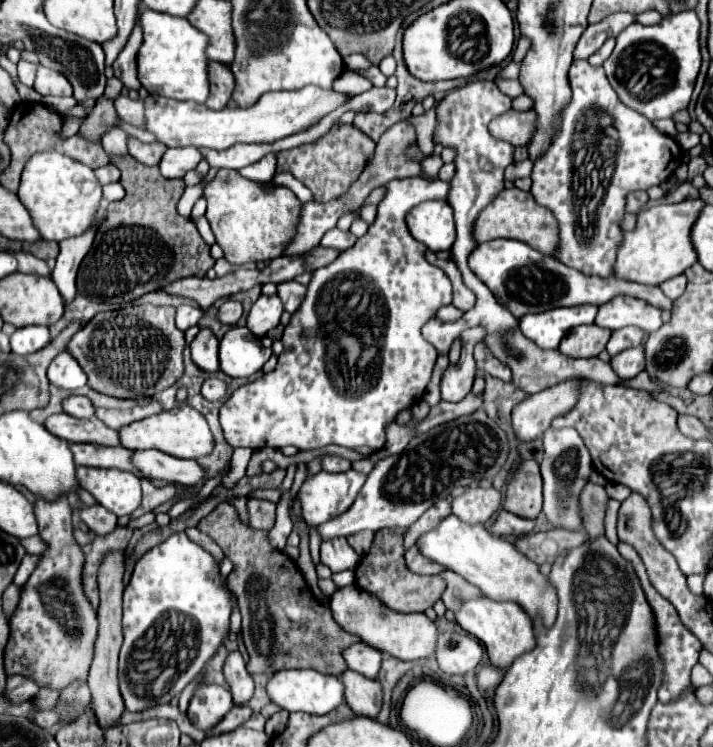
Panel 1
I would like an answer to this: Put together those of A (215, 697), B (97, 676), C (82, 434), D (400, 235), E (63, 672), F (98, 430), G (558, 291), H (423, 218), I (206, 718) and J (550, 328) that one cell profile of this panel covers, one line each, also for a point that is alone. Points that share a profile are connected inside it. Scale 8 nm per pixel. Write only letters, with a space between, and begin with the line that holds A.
A I
B
C F
D
E
G
H
J

